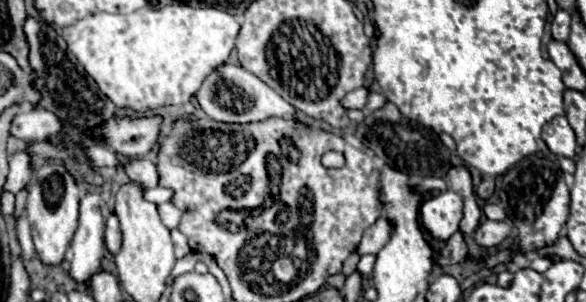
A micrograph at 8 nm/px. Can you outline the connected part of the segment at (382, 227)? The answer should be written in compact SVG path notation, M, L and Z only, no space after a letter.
M380 216L372 226L366 228L362 242L358 246L358 254L376 254L380 252L380 248L384 248L384 244L390 240L392 236L392 224L386 216Z

